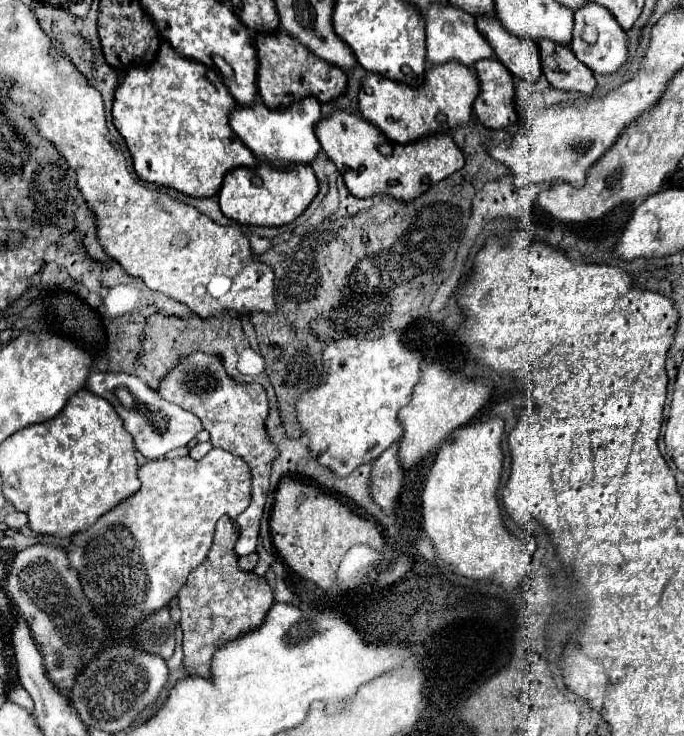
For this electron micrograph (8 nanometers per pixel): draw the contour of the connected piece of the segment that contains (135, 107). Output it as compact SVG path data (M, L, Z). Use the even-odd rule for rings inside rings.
M163 43L151 65L131 67L123 83L117 87L113 103L113 125L123 135L133 157L135 173L141 181L171 187L195 199L207 199L219 193L223 177L229 171L237 167L257 167L253 153L237 139L237 135L229 127L229 117L235 107L235 99L231 97L215 69L175 55L175 51L167 43Z

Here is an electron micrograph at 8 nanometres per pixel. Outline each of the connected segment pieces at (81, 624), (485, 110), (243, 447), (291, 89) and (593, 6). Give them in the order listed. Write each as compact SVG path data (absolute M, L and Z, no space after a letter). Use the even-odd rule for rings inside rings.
M35 543L19 551L7 573L7 591L15 599L43 651L49 677L59 689L67 691L73 685L79 667L83 667L101 649L101 641L105 637L99 625L101 621L95 611L91 611L91 605L81 591L75 569L67 563L65 551L47 543ZM57 655L63 661L61 667L57 667Z
M497 59L479 61L475 73L481 83L481 93L473 105L477 119L487 129L505 129L515 125L519 115L515 113L513 75Z
M195 351L179 359L179 363L173 369L169 369L169 373L161 379L157 391L163 399L197 415L203 423L203 429L211 433L213 447L231 451L249 463L253 473L253 493L251 493L251 505L237 519L237 525L241 529L239 535L241 539L235 545L235 553L239 557L253 553L259 541L271 467L279 455L277 453L279 449L275 449L275 443L271 441L265 429L265 421L269 417L269 401L265 389L259 383L239 383L237 379L231 379L231 375L223 371L223 361L219 359L219 355Z
M287 33L277 35L257 35L257 55L259 55L259 71L257 71L257 87L263 103L269 109L285 109L291 103L297 103L305 97L315 97L319 103L329 103L339 99L347 89L347 75L329 63L323 63L319 57L309 53L299 41L289 37Z
M589 1L585 7L581 7L579 11L575 11L575 29L573 29L573 43L571 43L571 51L577 55L579 61L583 61L593 73L599 75L611 75L615 71L619 71L625 63L627 63L627 33L619 27L619 23L615 21L615 17L601 5ZM585 25L593 25L597 29L597 39L595 43L587 43L583 39L583 29Z

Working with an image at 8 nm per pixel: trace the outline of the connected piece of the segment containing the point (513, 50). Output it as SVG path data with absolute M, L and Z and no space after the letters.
M477 17L477 29L493 47L497 59L519 79L537 81L541 77L539 47L529 39L517 39L509 31L503 31L501 21L495 17Z

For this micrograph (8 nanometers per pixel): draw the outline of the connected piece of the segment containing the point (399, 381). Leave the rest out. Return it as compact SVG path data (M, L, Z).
M387 331L387 335L381 335L377 339L347 337L331 343L323 351L323 365L325 369L329 369L323 385L305 391L299 397L297 407L297 419L303 425L303 431L309 435L311 455L321 465L329 467L335 475L345 477L361 463L373 463L391 443L399 441L403 427L399 427L399 419L395 419L395 415L409 403L411 391L419 381L421 361L421 351L407 349L401 331Z

